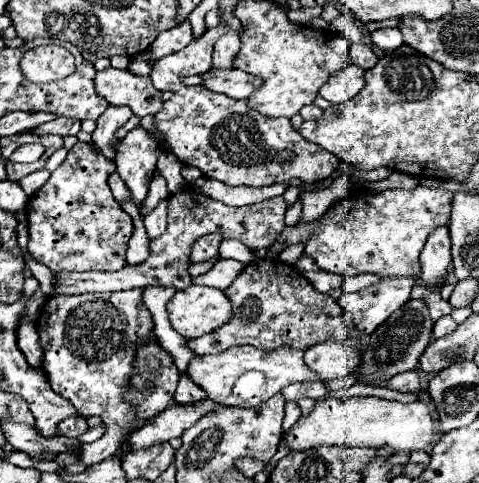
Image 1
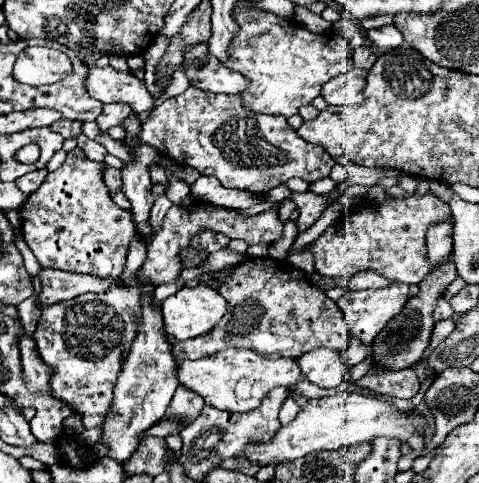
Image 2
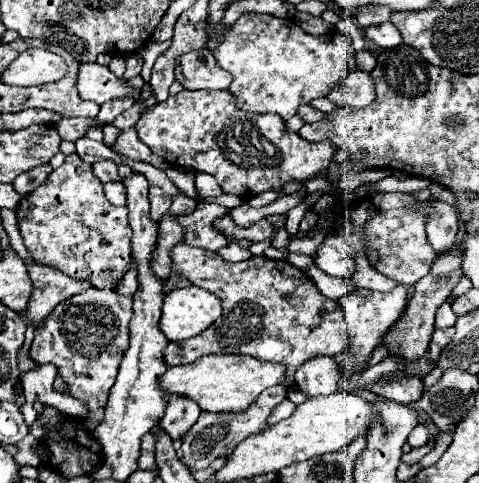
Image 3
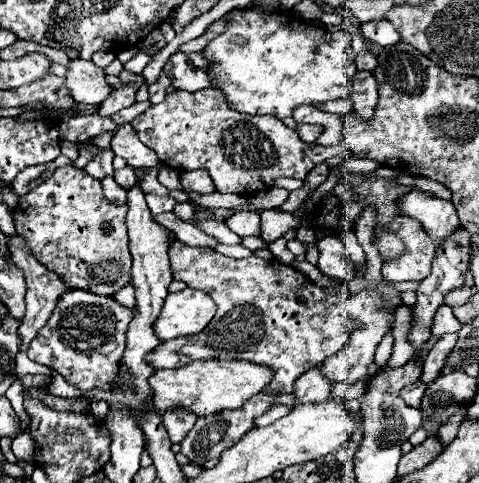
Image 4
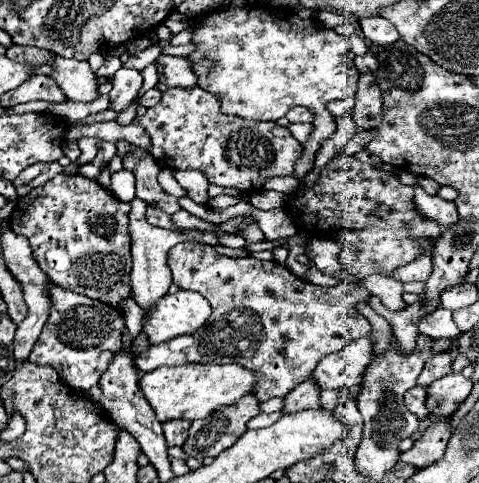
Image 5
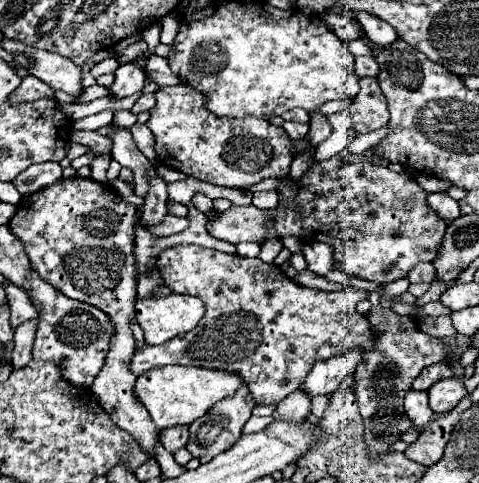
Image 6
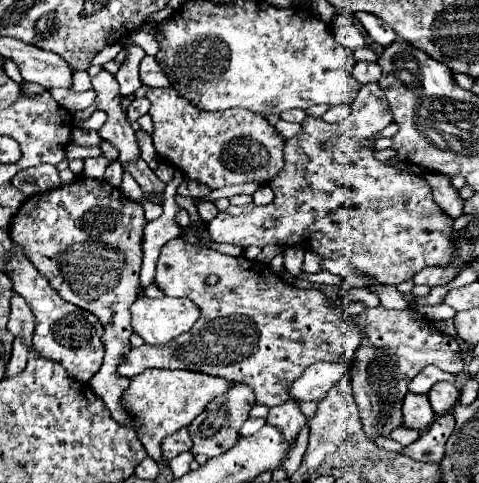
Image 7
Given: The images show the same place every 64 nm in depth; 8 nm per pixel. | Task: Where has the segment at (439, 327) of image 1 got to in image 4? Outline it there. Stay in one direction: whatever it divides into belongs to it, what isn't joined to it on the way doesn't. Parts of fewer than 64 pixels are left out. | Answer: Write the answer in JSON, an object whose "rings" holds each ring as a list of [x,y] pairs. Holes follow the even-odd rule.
{"rings":[[[454,332],[452,334],[442,334],[434,342],[434,346],[430,348],[430,352],[428,352],[426,360],[424,360],[424,370],[422,370],[422,378],[420,378],[422,382],[430,384],[432,380],[436,380],[440,368],[444,366],[444,360],[446,360],[448,352],[454,348],[454,344],[456,344],[456,334]]]}

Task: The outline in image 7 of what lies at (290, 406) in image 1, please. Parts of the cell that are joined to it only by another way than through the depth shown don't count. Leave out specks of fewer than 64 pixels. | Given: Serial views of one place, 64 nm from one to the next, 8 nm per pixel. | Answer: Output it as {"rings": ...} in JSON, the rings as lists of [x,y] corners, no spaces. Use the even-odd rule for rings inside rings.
{"rings":[[[248,418],[248,420],[244,422],[244,426],[240,428],[240,434],[242,434],[242,436],[252,436],[252,434],[256,434],[264,424],[266,424],[266,418]]]}

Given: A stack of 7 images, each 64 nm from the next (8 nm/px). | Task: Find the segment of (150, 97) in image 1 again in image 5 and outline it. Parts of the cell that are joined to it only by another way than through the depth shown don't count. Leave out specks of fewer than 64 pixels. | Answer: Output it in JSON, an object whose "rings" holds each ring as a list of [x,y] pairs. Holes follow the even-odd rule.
{"rings":[[[58,56],[52,60],[52,64],[58,68],[52,78],[58,80],[60,88],[72,102],[94,102],[100,98],[98,92],[98,76],[90,68],[88,62],[76,60],[76,58],[62,58]]]}

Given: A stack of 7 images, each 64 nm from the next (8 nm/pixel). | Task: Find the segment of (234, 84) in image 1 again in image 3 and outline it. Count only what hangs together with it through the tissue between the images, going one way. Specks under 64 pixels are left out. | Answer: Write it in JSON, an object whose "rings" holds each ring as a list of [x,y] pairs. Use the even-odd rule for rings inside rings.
{"rings":[[[208,48],[182,56],[176,68],[176,78],[188,90],[228,90],[232,84],[232,76],[218,66]]]}

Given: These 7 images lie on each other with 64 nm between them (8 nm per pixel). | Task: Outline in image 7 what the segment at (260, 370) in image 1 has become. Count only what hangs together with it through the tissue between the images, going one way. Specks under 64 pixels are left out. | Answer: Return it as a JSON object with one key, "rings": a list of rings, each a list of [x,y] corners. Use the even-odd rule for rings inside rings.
{"rings":[[[150,368],[148,372],[134,376],[130,382],[130,388],[126,390],[124,406],[130,408],[128,412],[132,412],[140,420],[138,438],[144,444],[148,456],[154,458],[156,462],[168,466],[168,460],[162,454],[162,438],[188,426],[198,414],[204,412],[204,408],[216,396],[226,394],[232,388],[232,384],[234,382],[230,382],[222,376],[208,376],[204,372],[190,372],[190,370]]]}

